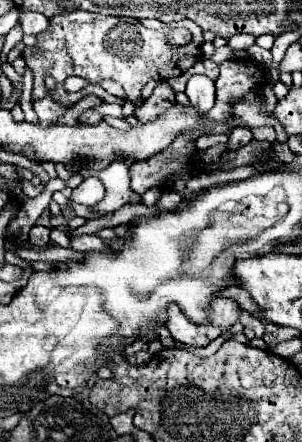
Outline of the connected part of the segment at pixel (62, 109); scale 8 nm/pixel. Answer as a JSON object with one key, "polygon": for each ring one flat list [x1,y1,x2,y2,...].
{"polygon":[[50,95,44,97,44,99,38,99,36,103,32,103,36,115,38,115,38,121,42,125,48,125,48,123,54,123,58,121,66,111,70,111,70,107,66,105,58,105,58,101,54,101]]}

